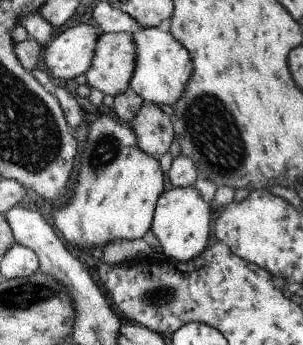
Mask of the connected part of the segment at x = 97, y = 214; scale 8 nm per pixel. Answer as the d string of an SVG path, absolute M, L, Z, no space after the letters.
M102 114L95 120L87 134L87 142L83 150L77 154L74 176L72 177L73 194L63 203L54 203L51 216L53 227L61 232L70 247L75 250L88 251L91 248L101 248L111 244L113 240L136 240L145 236L152 227L157 201L165 190L165 174L161 170L159 159L137 146L137 136L127 122L115 121L107 114Z

